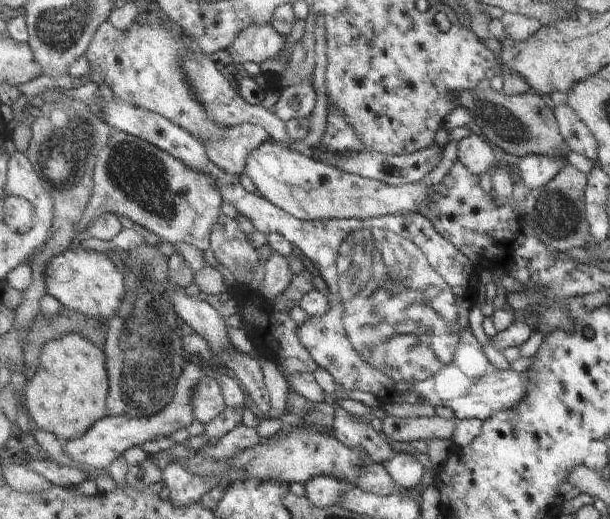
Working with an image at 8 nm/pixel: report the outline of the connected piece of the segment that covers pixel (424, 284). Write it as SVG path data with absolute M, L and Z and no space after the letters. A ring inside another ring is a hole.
M103 93L105 98L104 104L101 106L100 112L104 114L104 120L111 123L111 126L116 126L117 130L129 133L130 135L135 135L136 137L142 138L157 148L164 150L178 158L193 170L199 171L200 173L205 173L210 177L213 177L218 183L221 194L225 202L234 206L235 210L248 218L253 224L255 230L262 232L264 235L271 233L282 234L291 244L296 245L309 259L313 262L315 268L317 268L319 275L326 281L328 286L328 299L330 302L330 309L326 315L320 317L311 317L304 323L298 325L298 337L303 343L303 346L307 347L310 351L311 356L318 362L320 367L323 367L331 375L335 382L337 388L343 388L343 390L360 390L363 392L372 393L379 402L383 404L389 403L409 403L412 405L427 403L428 405L433 405L437 407L447 407L450 408L457 416L457 420L462 421L463 419L479 419L484 421L489 418L493 413L497 413L502 410L513 409L519 403L523 402L526 398L526 390L528 384L530 384L530 374L526 371L515 372L511 369L497 369L492 366L490 358L484 351L485 346L481 346L481 342L475 338L475 334L471 331L469 327L469 312L471 308L476 306L476 293L477 286L479 286L479 274L480 268L475 266L461 252L452 242L449 242L436 228L434 222L423 216L419 212L404 212L399 214L388 214L377 218L368 219L315 219L314 221L306 221L292 214L289 214L286 210L279 208L276 204L273 204L268 198L263 195L256 196L253 193L247 192L243 186L241 186L241 180L239 180L239 175L232 175L226 173L222 168L219 168L213 161L209 158L205 146L199 139L196 139L192 134L189 134L186 130L183 130L179 125L171 122L168 118L165 118L159 113L154 113L144 108L139 108L138 106L121 102L110 97L108 94Z

